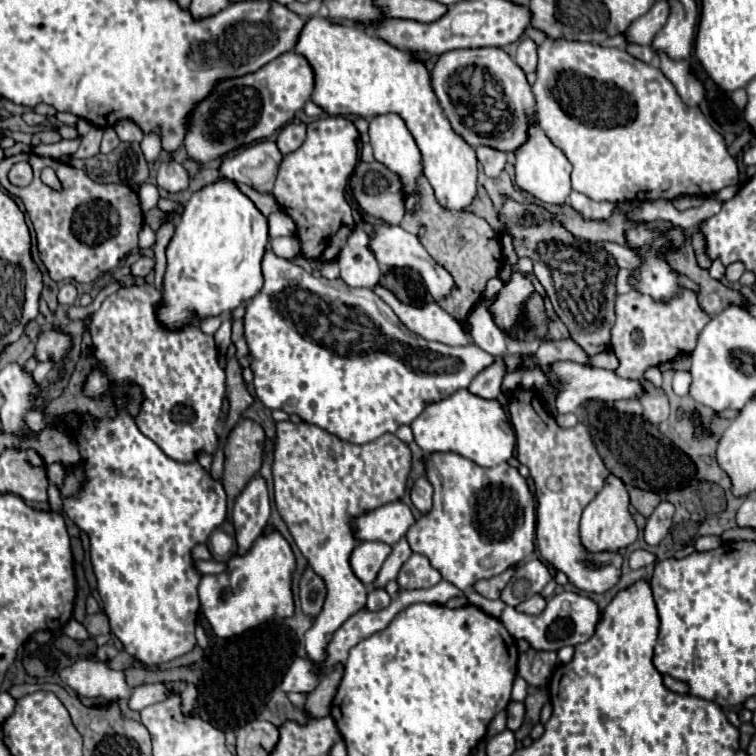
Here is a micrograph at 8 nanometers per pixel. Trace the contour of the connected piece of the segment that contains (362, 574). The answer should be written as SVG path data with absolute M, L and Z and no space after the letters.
M362 542L354 552L352 552L352 570L354 574L366 584L370 586L378 574L378 570L382 568L384 560L388 558L388 554L392 552L392 546L384 544L384 542Z

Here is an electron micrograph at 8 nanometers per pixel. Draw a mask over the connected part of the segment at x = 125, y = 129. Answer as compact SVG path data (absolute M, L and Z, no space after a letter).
M118 120L114 130L124 142L140 142L144 138L144 132L138 128L138 124L134 124L134 120Z

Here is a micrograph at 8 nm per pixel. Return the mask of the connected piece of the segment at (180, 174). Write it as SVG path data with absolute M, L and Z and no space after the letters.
M174 160L170 162L162 162L160 168L158 168L158 186L164 188L166 192L182 192L188 188L188 182L190 182L190 176L186 172L186 168Z

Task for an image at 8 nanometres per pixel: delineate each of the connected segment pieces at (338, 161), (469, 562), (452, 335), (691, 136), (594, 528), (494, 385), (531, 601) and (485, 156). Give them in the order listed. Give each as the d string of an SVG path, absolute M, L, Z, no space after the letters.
M342 116L318 118L308 124L304 144L296 152L284 156L280 164L272 194L276 196L280 208L296 222L296 234L302 240L300 256L306 260L336 260L354 228L352 208L346 202L344 188L358 160L358 138L360 132L352 120Z
M434 452L426 458L426 480L434 488L434 508L430 514L416 520L406 538L412 552L428 556L444 580L452 582L460 590L466 590L482 578L492 578L510 566L524 562L524 558L534 552L536 500L526 478L520 476L516 468L508 466L506 462L494 468L482 468L454 452Z
M376 286L374 292L394 310L394 314L400 318L400 322L416 332L418 336L426 338L426 340L434 340L434 342L442 342L448 346L466 346L470 344L468 334L462 330L460 322L454 320L448 312L444 312L436 302L424 306L424 308L416 308L416 306L408 306L402 304L390 290Z
M546 36L546 40L542 44L538 44L538 70L536 70L536 82L532 86L534 96L536 96L536 112L538 112L538 120L540 120L540 128L544 130L544 134L552 140L552 144L556 148L560 148L564 152L564 156L570 160L570 164L574 166L572 170L572 188L576 192L586 194L592 200L608 200L608 202L632 202L632 200L674 200L678 196L690 194L690 196L712 196L718 190L738 184L738 164L736 160L728 154L728 146L724 142L724 138L706 122L704 114L700 112L700 108L690 108L682 102L682 98L678 96L674 84L662 74L662 70L654 64L646 64L642 60L636 60L634 56L630 56L626 50L620 48L608 48L608 46L598 46L598 44L590 44L590 42L576 42L576 40L554 40L550 36Z
M610 476L606 486L582 512L582 520L580 520L582 546L588 552L616 552L620 548L630 546L638 536L638 528L628 512L628 506L630 502L628 502L628 492L626 492L624 482L618 480L616 476Z
M494 362L490 368L482 370L472 384L468 386L468 392L474 392L474 396L482 396L484 400L496 400L500 394L500 384L504 378L504 366L502 362Z
M532 596L532 598L528 598L528 600L524 600L522 604L518 604L516 606L516 610L518 612L524 612L524 614L532 614L532 616L536 616L536 614L540 614L542 610L544 610L544 606L546 606L546 600L542 598L542 596Z
M478 146L476 156L478 156L478 162L482 164L486 176L496 178L504 170L504 164L506 164L506 154L504 152L498 152L498 150L486 148L486 146Z

